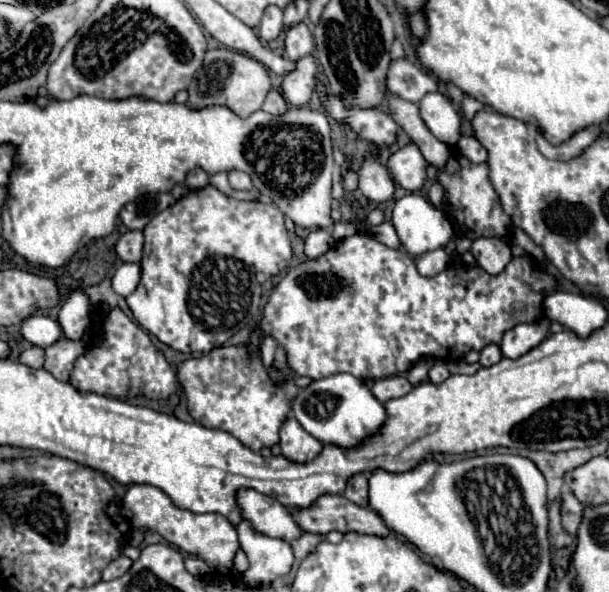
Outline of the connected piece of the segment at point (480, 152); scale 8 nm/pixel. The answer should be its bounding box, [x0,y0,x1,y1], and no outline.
[458,136,488,164]

